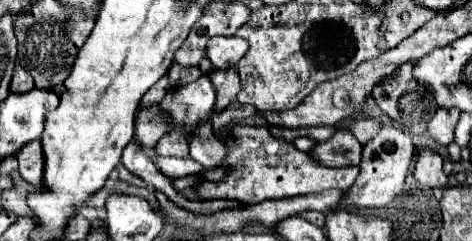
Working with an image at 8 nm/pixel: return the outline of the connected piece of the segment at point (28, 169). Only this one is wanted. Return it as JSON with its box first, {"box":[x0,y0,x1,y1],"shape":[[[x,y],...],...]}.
{"box":[18,140,44,190],"shape":[[[40,140],[28,142],[20,152],[18,152],[18,164],[20,164],[20,176],[32,184],[34,188],[40,190],[40,186],[44,186],[44,182],[40,182],[42,174],[44,174],[44,152],[40,146]]]}

